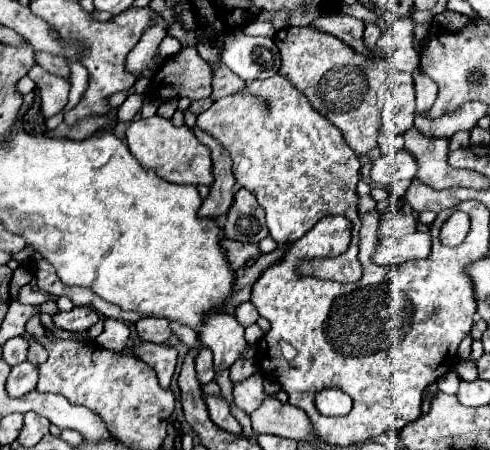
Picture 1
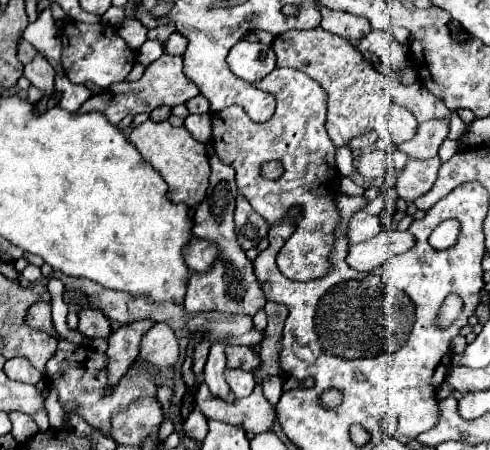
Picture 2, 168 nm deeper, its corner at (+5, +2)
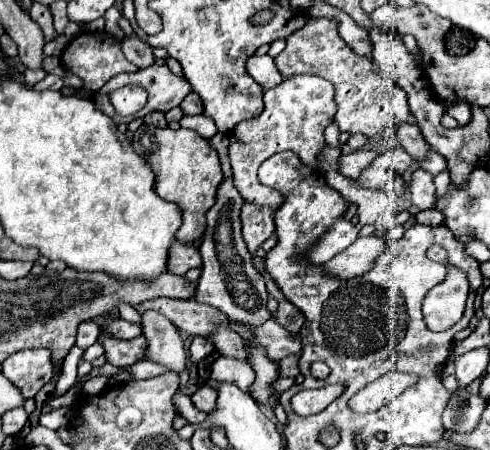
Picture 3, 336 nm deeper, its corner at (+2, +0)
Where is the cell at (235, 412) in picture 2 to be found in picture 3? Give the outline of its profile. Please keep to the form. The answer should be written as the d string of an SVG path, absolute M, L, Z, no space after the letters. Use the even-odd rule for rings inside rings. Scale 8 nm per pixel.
M203 386L191 396L191 400L193 400L195 408L199 408L205 414L211 414L215 410L215 406L217 406L217 392L213 388L209 388L209 386Z

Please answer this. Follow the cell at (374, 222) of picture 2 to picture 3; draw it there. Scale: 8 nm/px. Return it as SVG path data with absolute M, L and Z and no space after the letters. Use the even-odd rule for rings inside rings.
M339 218L331 226L331 230L327 230L327 234L319 240L319 244L307 252L307 258L313 260L315 264L319 264L319 262L325 264L335 254L349 248L349 244L353 244L357 240L357 236L359 236L359 226L351 224L345 218Z

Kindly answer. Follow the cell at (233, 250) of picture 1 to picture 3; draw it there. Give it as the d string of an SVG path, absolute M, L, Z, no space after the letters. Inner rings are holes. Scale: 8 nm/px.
M173 242L169 250L169 266L167 266L171 274L183 276L189 268L201 268L201 264L203 264L201 254L195 246Z

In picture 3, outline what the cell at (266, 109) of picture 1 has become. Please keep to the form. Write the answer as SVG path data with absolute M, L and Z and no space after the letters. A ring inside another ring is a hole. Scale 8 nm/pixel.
M295 74L295 76L285 78L283 84L275 86L275 88L269 88L263 96L263 102L265 102L265 110L257 118L249 118L249 120L239 122L235 126L235 130L229 134L229 160L231 160L231 168L233 168L233 180L235 180L235 186L241 192L241 196L247 202L255 202L257 206L267 206L271 210L277 210L285 202L285 196L279 190L263 186L257 178L257 168L267 158L267 154L277 154L281 150L291 150L293 154L297 154L299 160L303 160L303 164L307 164L313 172L319 174L319 156L321 156L321 150L327 146L325 144L325 128L333 122L333 116L337 112L335 86L331 82L327 82L325 78L321 78L321 76Z

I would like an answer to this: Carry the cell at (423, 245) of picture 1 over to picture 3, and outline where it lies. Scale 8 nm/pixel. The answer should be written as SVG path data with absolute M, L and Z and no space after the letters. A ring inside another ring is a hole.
M359 236L355 244L339 252L335 258L323 264L323 268L339 278L363 276L373 268L373 264L387 250L387 246L389 240L385 236Z

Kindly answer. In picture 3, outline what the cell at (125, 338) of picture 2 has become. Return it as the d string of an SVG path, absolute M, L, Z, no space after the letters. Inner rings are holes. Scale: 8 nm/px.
M115 320L111 322L107 328L105 328L111 336L115 338L121 338L121 340L131 340L131 338L137 338L141 336L143 328L141 324L133 324L133 322L127 322L127 320Z

